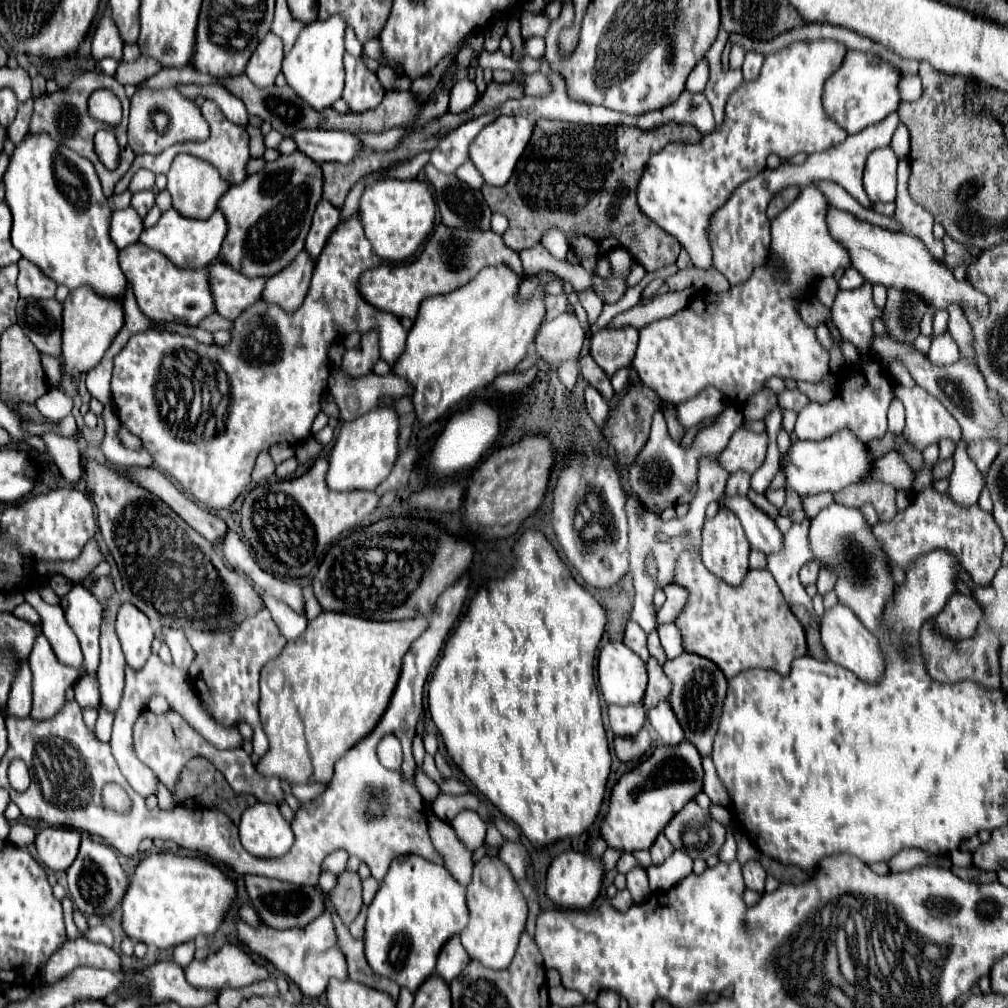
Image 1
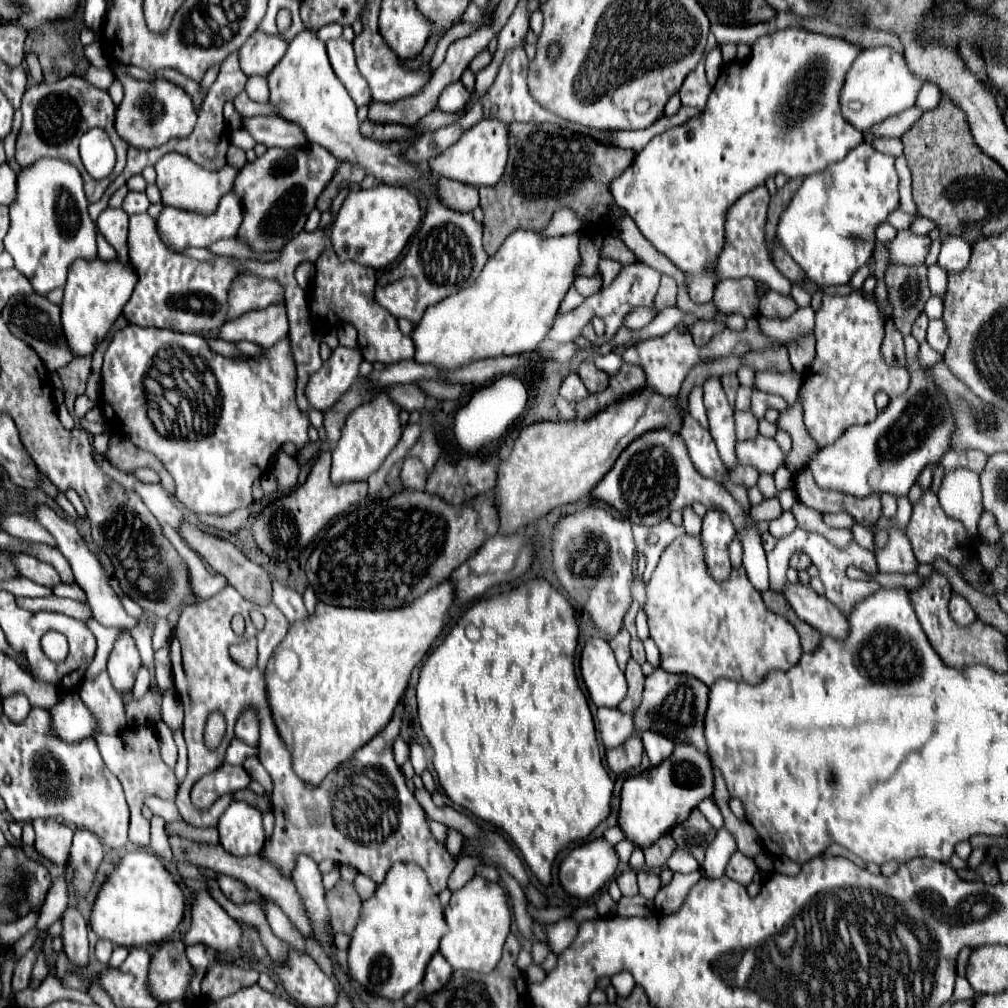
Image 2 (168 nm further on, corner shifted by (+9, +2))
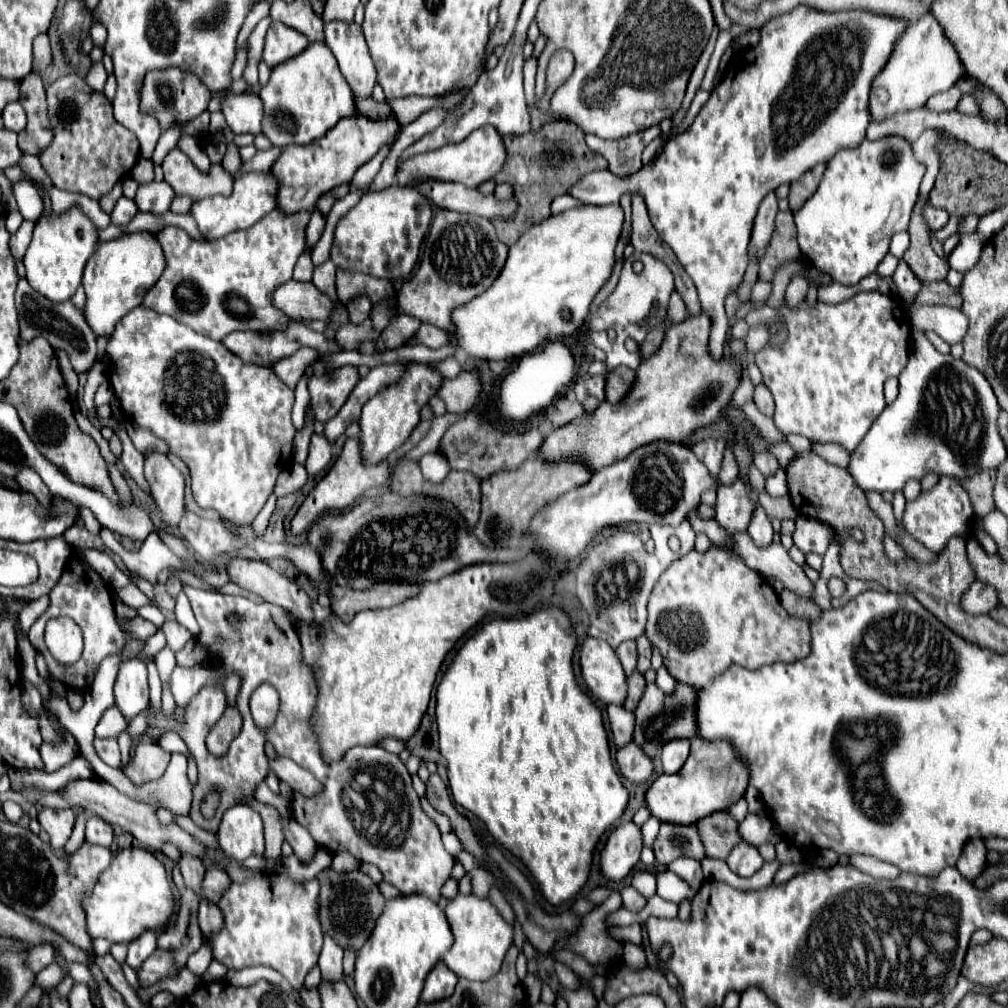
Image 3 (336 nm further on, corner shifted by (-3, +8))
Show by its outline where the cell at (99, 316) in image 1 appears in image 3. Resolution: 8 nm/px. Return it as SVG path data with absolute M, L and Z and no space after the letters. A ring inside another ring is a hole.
M147 232L125 234L125 238L101 242L95 254L89 258L83 274L83 288L87 294L85 300L85 320L97 336L111 336L115 324L139 306L147 290L157 282L165 268L165 256L159 242Z

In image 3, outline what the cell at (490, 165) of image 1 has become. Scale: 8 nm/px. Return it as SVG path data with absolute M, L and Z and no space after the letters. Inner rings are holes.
M483 126L475 132L471 132L463 142L457 144L447 144L439 150L431 150L425 154L417 154L415 158L403 160L399 164L399 184L401 186L413 186L421 182L423 178L435 178L435 180L445 180L445 182L461 182L467 188L477 188L481 182L491 180L505 162L505 146L503 146L503 136L499 130L493 126Z

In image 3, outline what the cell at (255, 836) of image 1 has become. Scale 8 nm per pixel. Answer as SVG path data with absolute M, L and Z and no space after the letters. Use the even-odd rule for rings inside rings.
M247 804L231 806L217 830L219 844L227 856L243 862L251 856L261 856L265 850L261 816Z

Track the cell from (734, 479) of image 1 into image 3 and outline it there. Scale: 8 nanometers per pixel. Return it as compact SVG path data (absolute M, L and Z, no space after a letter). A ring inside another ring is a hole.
M761 452L761 454L755 454L755 460L753 460L753 464L759 468L759 472L765 476L765 478L769 478L769 476L773 476L775 474L775 470L779 468L779 462L769 454L769 452Z

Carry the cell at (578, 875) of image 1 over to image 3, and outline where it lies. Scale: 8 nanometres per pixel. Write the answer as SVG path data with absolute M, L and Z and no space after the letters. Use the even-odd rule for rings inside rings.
M633 822L615 828L601 850L599 858L601 876L613 882L621 882L637 864L641 848L643 848L641 830Z

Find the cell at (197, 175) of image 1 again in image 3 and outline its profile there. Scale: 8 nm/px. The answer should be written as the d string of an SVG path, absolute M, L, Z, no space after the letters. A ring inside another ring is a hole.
M177 148L165 156L163 172L165 182L175 190L177 196L189 196L193 200L215 194L229 196L235 182L235 178L225 172L221 164L211 164L211 170L203 172L193 162L189 162L187 154Z

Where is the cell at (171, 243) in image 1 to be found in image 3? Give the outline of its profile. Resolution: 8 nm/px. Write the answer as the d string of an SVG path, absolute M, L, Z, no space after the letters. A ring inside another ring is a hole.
M241 174L235 180L235 188L231 196L209 196L203 200L193 202L189 214L195 218L199 232L207 240L217 240L229 232L235 230L245 230L253 226L257 220L261 220L265 214L269 214L275 208L275 178L271 174Z

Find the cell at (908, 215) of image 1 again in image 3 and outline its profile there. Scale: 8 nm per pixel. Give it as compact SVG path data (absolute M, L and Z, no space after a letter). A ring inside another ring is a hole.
M927 130L921 134L921 138L913 144L913 150L915 150L915 160L917 162L923 162L925 164L925 176L923 176L923 182L921 182L921 188L919 188L919 194L929 194L929 190L933 188L933 182L935 182L935 176L939 172L939 156L935 152L935 142L937 142L937 134L935 130Z

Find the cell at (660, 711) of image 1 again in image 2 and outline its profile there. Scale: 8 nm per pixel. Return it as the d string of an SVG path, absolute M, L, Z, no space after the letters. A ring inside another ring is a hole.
M643 732L643 748L651 760L651 766L659 766L673 754L675 744L665 736L655 736L655 732Z

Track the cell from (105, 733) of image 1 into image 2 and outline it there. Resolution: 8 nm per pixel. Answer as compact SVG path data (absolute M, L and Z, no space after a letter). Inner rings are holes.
M106 670L83 682L81 688L83 704L99 720L99 728L105 734L119 734L125 728L125 710L121 696L111 684Z

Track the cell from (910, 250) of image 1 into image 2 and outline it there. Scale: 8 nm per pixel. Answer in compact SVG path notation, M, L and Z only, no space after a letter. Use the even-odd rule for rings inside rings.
M911 230L897 232L897 238L889 244L891 262L895 264L923 264L929 250L929 236L919 236Z

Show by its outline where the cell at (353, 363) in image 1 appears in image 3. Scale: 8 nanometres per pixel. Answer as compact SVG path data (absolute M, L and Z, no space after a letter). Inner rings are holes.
M343 366L321 376L311 376L309 392L311 392L315 418L321 422L333 418L339 412L339 408L345 404L357 382L359 382L357 366Z

